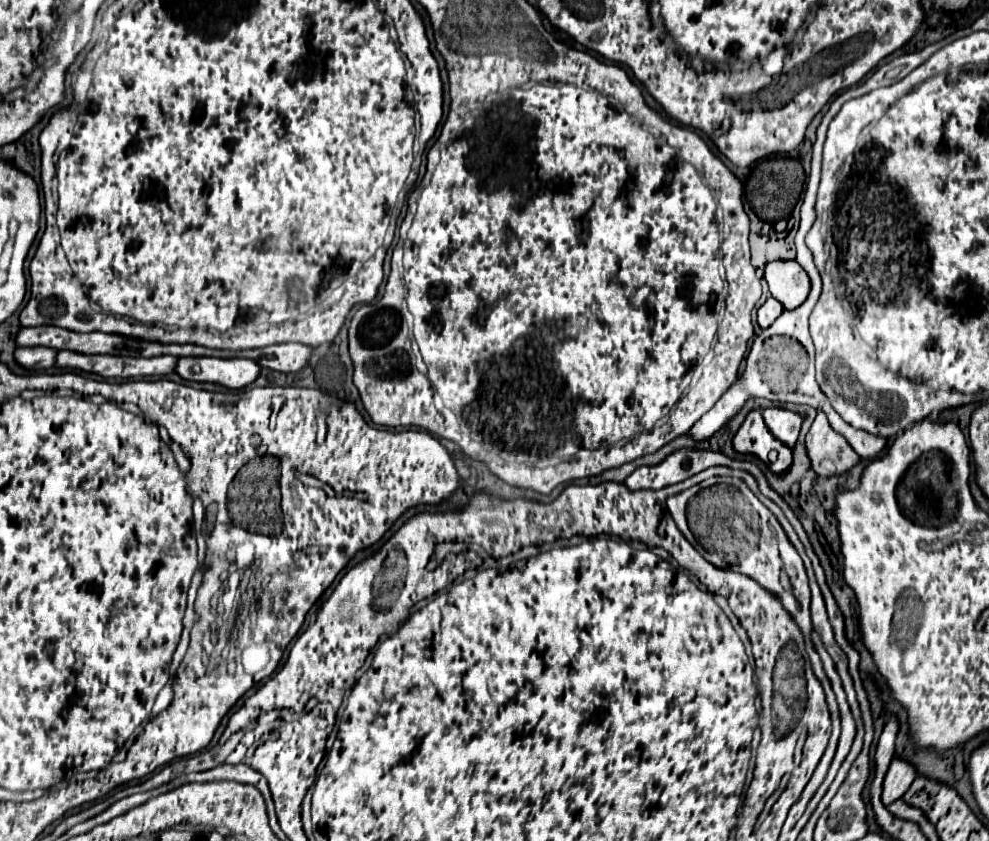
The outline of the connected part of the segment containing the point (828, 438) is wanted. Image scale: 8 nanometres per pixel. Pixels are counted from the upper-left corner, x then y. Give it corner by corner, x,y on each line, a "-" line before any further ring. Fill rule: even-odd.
823,411
817,413
805,437
805,447
813,471
823,477
841,475
859,461
859,455
849,447
849,443
831,429

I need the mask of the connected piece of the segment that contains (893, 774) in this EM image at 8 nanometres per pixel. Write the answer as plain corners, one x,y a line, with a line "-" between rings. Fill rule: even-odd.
893,759
885,781
883,781
883,795
881,801
883,805
891,805
891,801
897,801
905,795
905,791
911,787
913,779
917,777
915,769
911,769
911,765
907,765
907,761
899,761

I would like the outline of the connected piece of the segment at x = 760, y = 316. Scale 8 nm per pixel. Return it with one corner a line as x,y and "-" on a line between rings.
769,297
769,299
759,307
759,311
757,311
757,323
759,323
759,327
761,327
761,329
767,329
781,313
783,313
783,305
781,305
777,299

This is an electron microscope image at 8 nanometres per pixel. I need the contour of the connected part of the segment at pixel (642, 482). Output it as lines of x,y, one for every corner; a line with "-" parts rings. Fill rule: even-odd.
681,449
681,451
675,451
675,453
671,453
663,463
659,463
659,465
655,465
655,467
639,467
639,469
635,469
635,471
625,479
625,485
627,485
627,489
663,489
663,487
667,487
667,485
681,483
681,481
693,477
695,473
701,473
703,469
709,469
709,467
715,467
715,465
725,465
725,467
731,467
731,469
749,471
749,473
755,477
755,481
757,481
757,485
759,485
759,491
761,491
765,497
769,497
771,501
779,503
777,493
767,485
765,475
759,471
757,465
747,463
747,461
733,461
733,459
725,457
723,453
713,453
713,451
695,451
695,449

